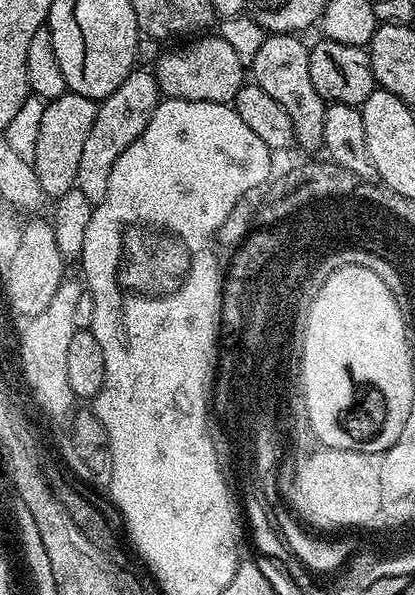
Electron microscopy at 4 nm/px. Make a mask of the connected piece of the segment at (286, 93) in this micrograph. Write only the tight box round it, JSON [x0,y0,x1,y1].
[251,34,326,152]

